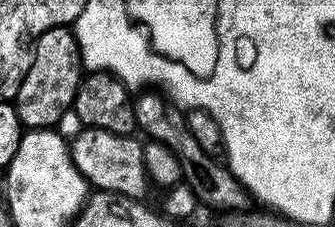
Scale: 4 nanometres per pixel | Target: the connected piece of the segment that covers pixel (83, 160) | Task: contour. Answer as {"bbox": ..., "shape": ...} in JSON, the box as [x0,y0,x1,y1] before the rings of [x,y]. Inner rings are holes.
{"bbox":[70,127,150,200],"shape":[[[97,127],[80,129],[76,140],[71,140],[70,150],[74,165],[95,190],[113,191],[143,200],[144,190],[150,187],[150,180],[144,168],[144,143],[136,140],[135,134],[115,135]]]}

